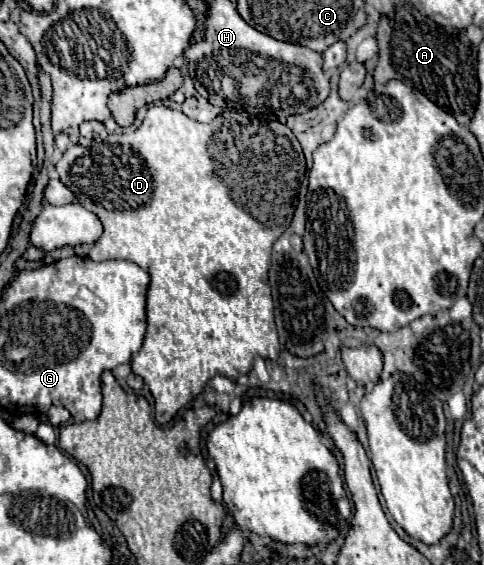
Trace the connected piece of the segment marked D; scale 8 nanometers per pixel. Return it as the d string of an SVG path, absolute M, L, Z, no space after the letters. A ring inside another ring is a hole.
M150 104L146 120L142 122L142 126L136 132L112 134L112 136L108 136L108 142L102 142L102 144L96 144L90 148L72 144L72 146L68 146L68 150L64 152L64 156L60 158L56 168L58 168L60 180L76 194L78 202L84 208L88 208L90 212L94 212L104 224L104 234L92 246L88 256L98 262L110 260L110 258L132 260L138 266L146 268L146 272L150 274L148 308L146 308L150 320L148 320L144 344L142 344L140 352L132 358L132 370L138 376L142 376L142 380L148 384L148 388L154 396L155 421L158 424L168 424L176 416L176 412L182 406L186 406L194 396L198 396L214 376L220 374L230 380L236 380L240 374L248 374L252 370L256 356L262 356L268 360L278 358L280 342L278 342L278 332L276 332L276 324L274 324L274 316L272 316L272 294L268 288L270 254L272 254L272 244L276 242L276 238L280 238L280 234L290 226L290 220L294 216L294 206L296 206L296 188L300 184L298 178L300 178L300 172L306 172L306 162L304 162L300 142L296 140L294 132L288 126L280 124L278 120L262 122L258 118L252 118L248 112L234 110L234 108L226 110L224 114L220 114L218 118L214 118L208 124L200 124L200 122L188 118L186 114L182 114L180 110Z

